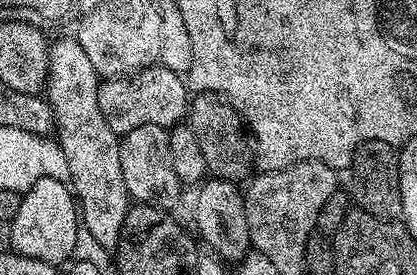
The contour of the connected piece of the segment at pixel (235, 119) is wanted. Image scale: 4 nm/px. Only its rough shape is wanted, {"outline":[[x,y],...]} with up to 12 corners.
{"outline":[[219,94],[191,99],[191,126],[209,175],[237,184],[254,174],[240,114]]}

